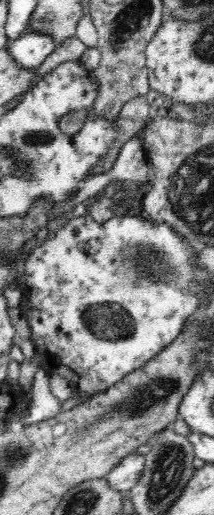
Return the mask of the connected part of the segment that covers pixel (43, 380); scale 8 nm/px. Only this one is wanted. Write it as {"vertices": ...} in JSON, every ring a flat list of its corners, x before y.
{"vertices":[[40,368,35,377,32,386,32,399,28,411,25,413,23,423,30,425,54,417,60,412,64,401,60,401,50,389,50,375]]}

